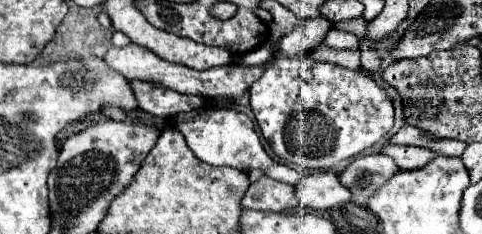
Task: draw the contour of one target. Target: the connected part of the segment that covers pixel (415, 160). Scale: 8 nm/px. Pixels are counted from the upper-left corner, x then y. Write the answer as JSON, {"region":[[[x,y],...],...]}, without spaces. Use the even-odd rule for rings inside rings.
{"region":[[[392,143],[384,145],[382,153],[392,157],[396,161],[396,165],[404,171],[418,169],[418,167],[430,163],[432,157],[438,155],[438,153],[428,151],[428,149],[418,149],[418,147],[408,147],[408,145],[392,145]]]}

